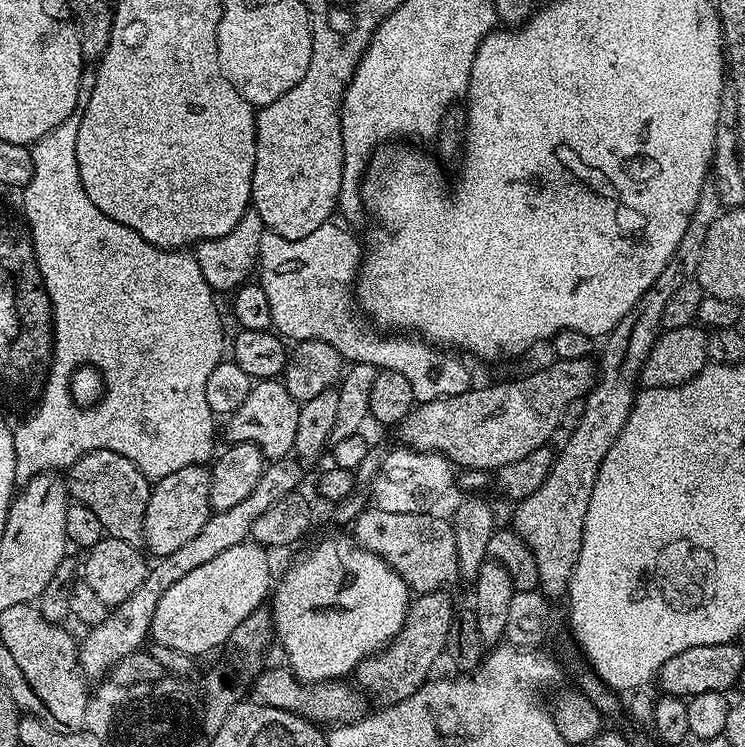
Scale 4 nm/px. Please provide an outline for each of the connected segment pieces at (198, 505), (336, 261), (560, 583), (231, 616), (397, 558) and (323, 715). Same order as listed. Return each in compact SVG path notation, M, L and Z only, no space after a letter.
M203 464L194 466L182 466L182 470L174 470L174 474L166 474L166 478L155 481L150 502L146 502L146 514L144 515L144 534L142 544L149 553L153 552L153 557L159 558L166 554L174 554L174 550L179 550L202 526L206 526L210 515L210 478L211 471Z
M329 222L318 226L314 234L306 234L306 238L287 240L278 234L265 230L261 238L260 254L258 259L258 282L266 292L266 302L270 302L272 315L272 328L281 337L292 342L303 340L321 340L343 357L345 361L357 364L371 364L380 370L389 368L406 377L410 382L413 397L424 396L424 372L428 372L428 364L436 364L436 350L427 342L408 344L409 337L404 334L397 335L397 340L383 340L371 327L363 328L359 324L362 320L358 305L354 299L353 284L362 263L362 247L344 228L339 228L336 222Z
M709 178L702 186L702 194L698 198L698 206L694 206L694 214L690 214L690 226L686 226L686 234L682 234L682 239L678 241L678 250L674 250L674 254L670 254L670 262L666 262L662 274L658 274L658 278L654 278L650 290L646 290L646 294L642 294L642 298L638 298L638 302L634 302L630 314L626 314L626 318L622 318L622 322L618 322L618 326L614 326L614 330L609 332L603 341L603 344L605 343L604 353L601 354L600 360L598 359L596 387L591 388L583 399L582 418L567 433L568 441L564 444L564 453L561 456L559 453L553 459L550 474L546 474L546 482L542 482L542 486L538 486L538 490L534 490L534 494L530 494L515 505L516 513L512 516L510 527L524 539L526 546L530 546L530 550L534 554L534 562L538 562L539 591L549 598L563 597L567 593L572 571L576 568L578 554L582 550L582 530L586 518L586 506L590 506L590 494L594 494L594 482L598 482L598 470L602 466L602 458L606 458L610 446L614 446L618 434L622 434L622 426L626 426L626 418L630 418L632 404L636 401L640 371L662 331L666 302L670 302L670 297L681 286L686 286L686 282L696 278L696 271L702 262L702 250L706 250L706 234L710 230L710 226L714 226L721 211L718 186L712 178Z
M245 542L230 546L230 550L222 550L218 558L210 558L210 562L198 566L198 570L190 570L186 578L178 578L178 582L174 582L174 586L170 586L166 594L162 594L162 602L158 602L158 610L154 610L151 639L162 646L184 651L193 658L199 657L199 652L208 652L219 644L225 645L238 622L242 622L256 607L263 605L269 595L274 575L272 576L272 568L268 565L267 555L269 553L261 545Z
M368 506L355 520L354 539L386 561L407 582L413 593L439 592L447 589L447 584L457 583L460 563L451 523L445 517L443 520L432 515L431 511L390 514L390 510Z
M268 666L263 669L254 683L257 696L255 699L268 708L277 708L280 711L277 713L295 714L297 717L319 722L324 726L350 724L360 719L365 708L363 702L360 701L359 694L361 693L351 683L350 685L344 683L348 682L339 679L323 680L321 684L305 684L287 666L281 666L281 668Z

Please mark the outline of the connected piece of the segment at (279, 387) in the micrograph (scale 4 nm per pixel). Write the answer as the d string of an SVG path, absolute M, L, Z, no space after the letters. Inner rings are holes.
M273 378L271 380L257 380L251 385L249 396L246 398L242 406L239 406L235 413L227 417L226 423L223 425L222 436L224 432L225 441L228 444L241 444L242 442L250 442L254 446L258 446L260 451L268 458L284 458L289 455L296 447L296 435L298 434L298 414L300 413L300 404L292 397L284 382Z

